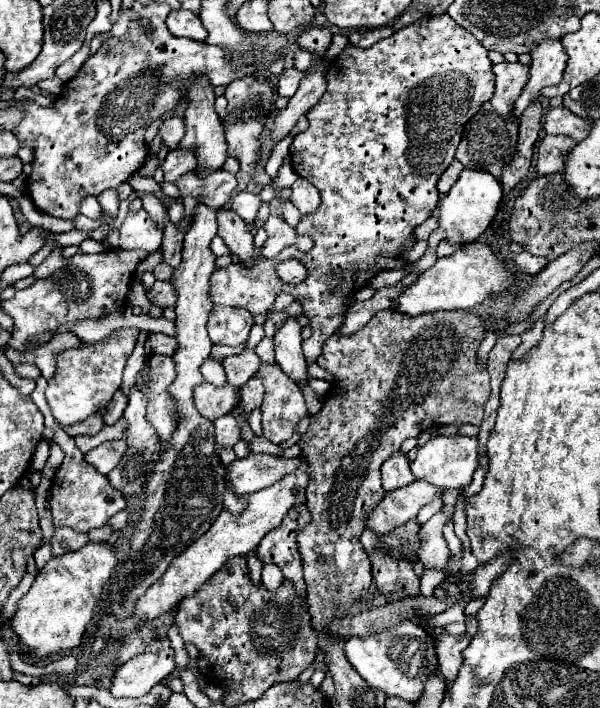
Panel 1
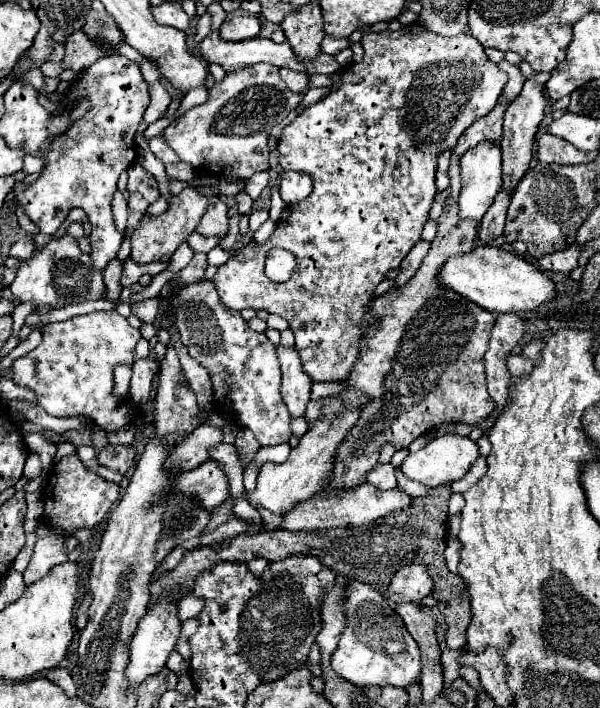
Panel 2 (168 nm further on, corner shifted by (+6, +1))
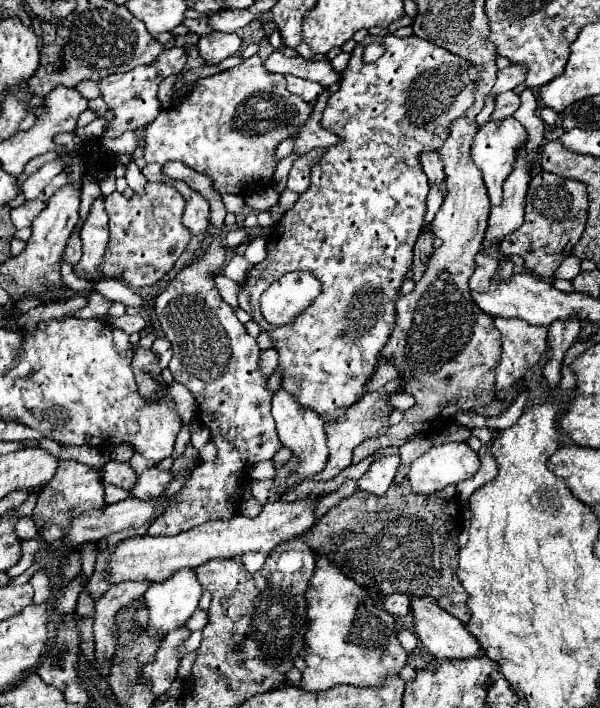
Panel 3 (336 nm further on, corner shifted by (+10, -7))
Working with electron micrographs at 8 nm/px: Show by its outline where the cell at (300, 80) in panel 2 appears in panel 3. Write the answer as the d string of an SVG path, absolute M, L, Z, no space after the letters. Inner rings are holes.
M286 75L286 87L288 87L290 93L302 97L304 101L316 99L322 93L322 85L318 85L314 81L306 81L306 79L294 77L294 75Z

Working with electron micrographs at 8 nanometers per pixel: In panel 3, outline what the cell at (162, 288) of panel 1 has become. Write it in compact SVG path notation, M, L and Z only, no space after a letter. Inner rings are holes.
M122 315L114 321L114 327L126 331L126 333L140 333L142 329L146 329L146 319L144 315Z

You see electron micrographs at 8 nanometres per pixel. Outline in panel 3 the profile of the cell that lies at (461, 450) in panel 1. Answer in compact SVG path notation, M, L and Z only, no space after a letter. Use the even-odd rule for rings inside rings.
M444 443L430 447L428 453L416 459L410 465L408 479L414 493L428 495L474 477L478 467L478 453L466 443Z

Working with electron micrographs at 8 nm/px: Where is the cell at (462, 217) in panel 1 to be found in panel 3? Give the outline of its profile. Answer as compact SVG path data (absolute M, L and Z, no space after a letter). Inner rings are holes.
M508 117L508 119L502 119L498 123L492 123L488 121L474 137L474 143L472 143L472 149L470 149L470 159L472 163L482 171L482 177L484 177L484 185L488 189L488 197L490 197L490 205L498 205L502 201L502 183L504 179L510 175L512 171L512 165L516 161L516 149L528 139L528 133L526 129L514 119L514 117Z

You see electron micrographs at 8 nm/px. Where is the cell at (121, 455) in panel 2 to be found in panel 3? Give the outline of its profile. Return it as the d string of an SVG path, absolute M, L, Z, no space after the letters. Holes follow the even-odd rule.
M108 461L104 465L104 483L130 489L136 483L136 473L130 467L130 463L118 463L118 461Z

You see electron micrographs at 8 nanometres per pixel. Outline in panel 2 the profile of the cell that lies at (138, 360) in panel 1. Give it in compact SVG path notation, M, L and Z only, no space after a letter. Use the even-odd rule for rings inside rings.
M116 189L114 197L112 197L112 209L114 209L114 221L116 221L116 227L118 231L124 233L124 225L128 221L128 203L126 203L126 197L122 191Z

